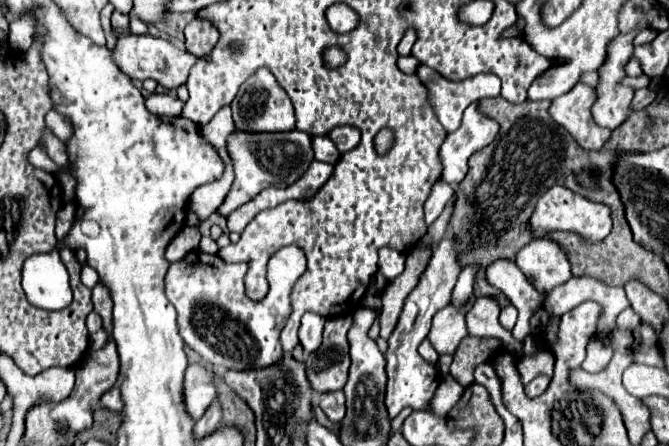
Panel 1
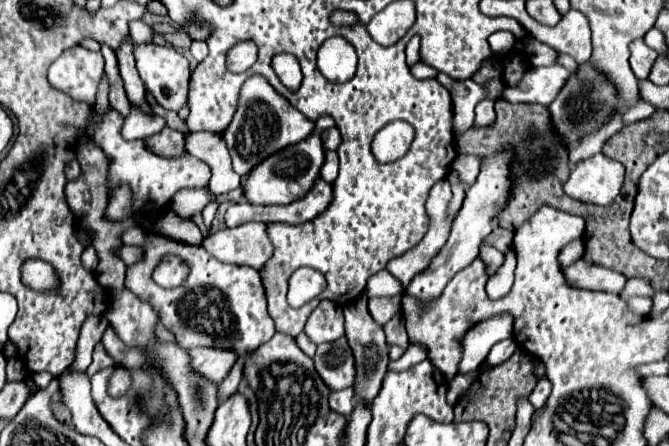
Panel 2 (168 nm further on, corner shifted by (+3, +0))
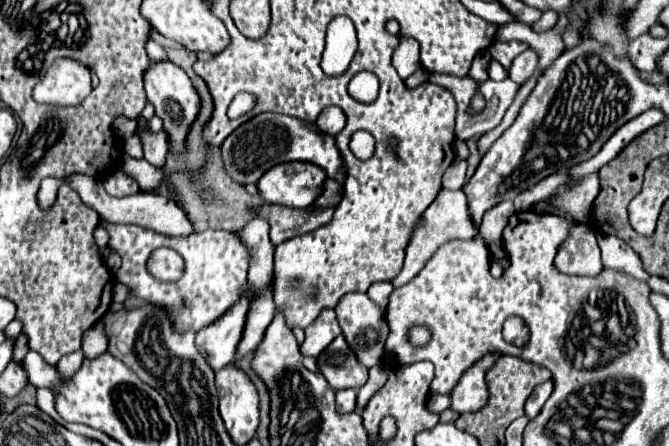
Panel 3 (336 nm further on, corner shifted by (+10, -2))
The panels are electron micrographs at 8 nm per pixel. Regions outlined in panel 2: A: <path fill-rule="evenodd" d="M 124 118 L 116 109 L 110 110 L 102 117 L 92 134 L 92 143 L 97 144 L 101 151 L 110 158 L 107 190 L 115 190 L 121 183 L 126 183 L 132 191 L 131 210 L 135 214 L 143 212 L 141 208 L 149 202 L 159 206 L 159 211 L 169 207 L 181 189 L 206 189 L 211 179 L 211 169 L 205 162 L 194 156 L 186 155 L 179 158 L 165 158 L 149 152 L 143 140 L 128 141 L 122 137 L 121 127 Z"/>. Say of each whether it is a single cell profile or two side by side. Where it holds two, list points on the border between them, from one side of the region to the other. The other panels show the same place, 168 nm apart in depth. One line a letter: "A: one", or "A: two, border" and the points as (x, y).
A: one

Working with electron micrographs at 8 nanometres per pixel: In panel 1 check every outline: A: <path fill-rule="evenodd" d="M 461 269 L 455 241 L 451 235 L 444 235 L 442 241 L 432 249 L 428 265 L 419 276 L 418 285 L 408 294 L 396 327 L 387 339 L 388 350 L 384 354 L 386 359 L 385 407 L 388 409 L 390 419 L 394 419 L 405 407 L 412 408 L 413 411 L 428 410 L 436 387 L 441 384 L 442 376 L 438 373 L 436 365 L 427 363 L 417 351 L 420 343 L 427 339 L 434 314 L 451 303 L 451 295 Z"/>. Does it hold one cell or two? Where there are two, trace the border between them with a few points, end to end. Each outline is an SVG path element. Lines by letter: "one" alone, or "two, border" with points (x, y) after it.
A: one

